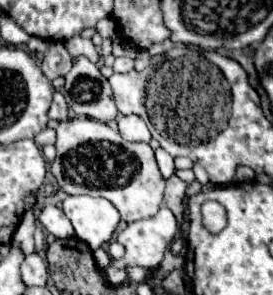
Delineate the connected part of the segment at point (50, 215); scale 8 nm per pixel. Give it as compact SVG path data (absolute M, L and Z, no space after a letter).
M45 205L43 209L39 209L37 219L39 219L39 223L45 227L45 231L51 233L51 235L57 237L57 239L67 239L67 237L73 237L73 235L75 235L71 221L69 221L69 219L65 217L65 213L63 213L59 207L55 207L55 205Z

